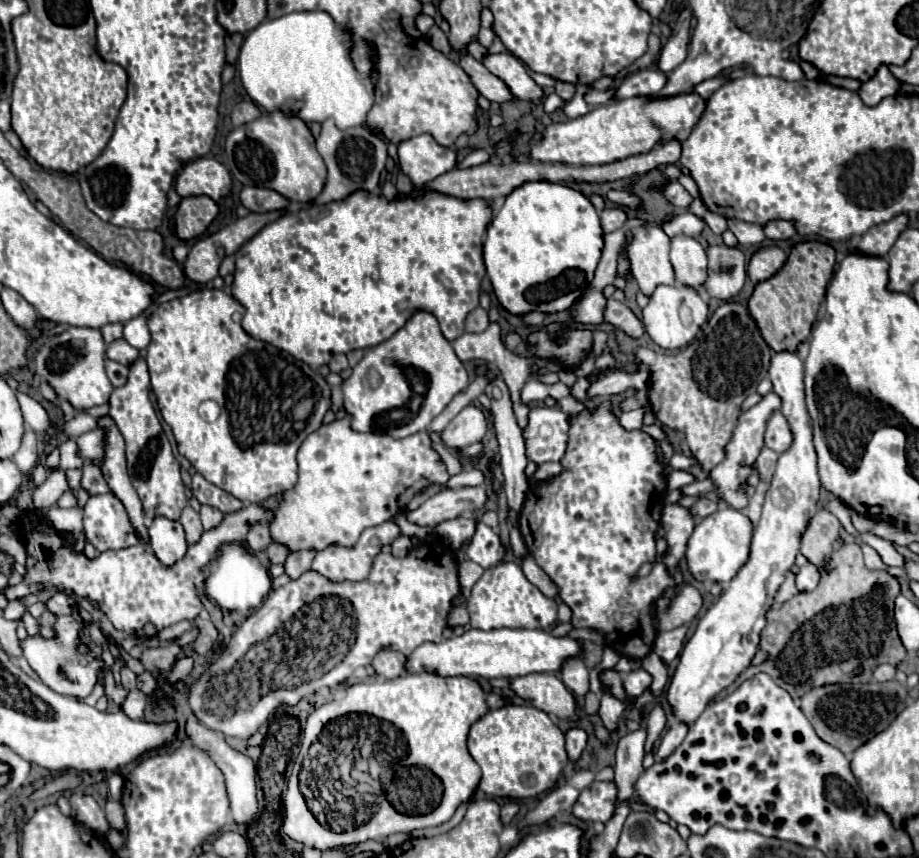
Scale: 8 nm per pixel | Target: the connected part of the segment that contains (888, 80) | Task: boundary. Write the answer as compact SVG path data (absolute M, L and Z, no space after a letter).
M880 66L878 72L860 86L858 94L866 106L876 106L882 98L894 96L900 90L900 82L890 74L886 66Z

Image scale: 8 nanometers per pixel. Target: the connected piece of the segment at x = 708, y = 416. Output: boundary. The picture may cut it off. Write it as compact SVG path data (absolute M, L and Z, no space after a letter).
M738 300L722 302L714 310L714 314L706 320L706 324L700 328L694 342L684 350L680 350L678 354L656 354L648 348L638 350L638 358L646 362L652 372L650 386L648 386L648 400L656 418L664 426L672 426L686 434L692 456L700 462L700 466L706 472L710 472L726 458L724 448L732 438L734 426L740 416L740 406L746 400L746 396L756 392L758 382L768 376L770 356L772 356L770 346L764 342L754 318L748 312L748 306Z

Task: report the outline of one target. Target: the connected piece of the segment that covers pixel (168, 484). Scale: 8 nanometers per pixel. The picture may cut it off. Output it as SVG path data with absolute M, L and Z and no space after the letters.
M138 358L130 366L128 382L120 388L114 388L110 394L110 416L118 424L124 440L126 440L126 460L128 460L128 476L130 482L142 502L142 510L146 518L166 516L170 520L178 520L182 508L188 504L186 488L180 478L180 464L172 454L172 444L166 438L162 424L154 412L154 406L148 396L148 366L144 358Z

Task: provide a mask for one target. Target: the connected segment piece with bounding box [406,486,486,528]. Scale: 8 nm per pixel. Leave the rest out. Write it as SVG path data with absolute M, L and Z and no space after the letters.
M482 486L476 488L458 488L458 490L440 490L428 498L420 508L406 510L406 520L418 526L434 528L444 520L458 518L462 514L472 514L478 508L484 508L486 492Z

